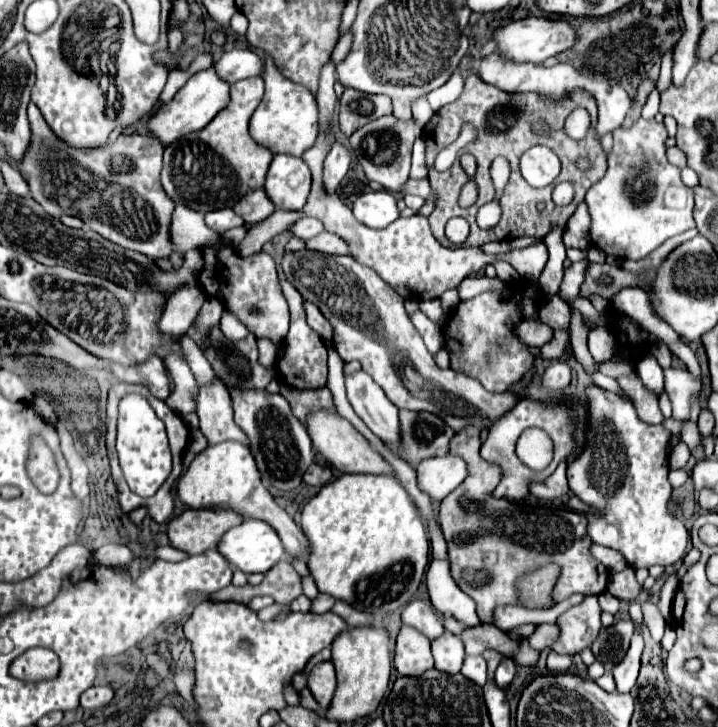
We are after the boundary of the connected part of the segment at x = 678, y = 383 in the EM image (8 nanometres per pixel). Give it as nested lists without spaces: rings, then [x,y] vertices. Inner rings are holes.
[[[669,366],[663,370],[665,390],[673,404],[673,418],[689,420],[691,418],[691,400],[701,394],[701,380],[693,376],[687,368]]]

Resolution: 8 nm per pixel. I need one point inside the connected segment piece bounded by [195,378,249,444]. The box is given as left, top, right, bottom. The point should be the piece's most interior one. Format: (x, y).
(213, 402)

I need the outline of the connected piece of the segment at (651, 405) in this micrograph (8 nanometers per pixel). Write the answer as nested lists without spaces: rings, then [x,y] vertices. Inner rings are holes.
[[[633,370],[631,374],[619,376],[617,384],[627,392],[627,396],[633,400],[633,406],[639,414],[639,418],[647,424],[663,424],[663,414],[659,410],[659,396],[651,392],[643,382],[641,376]]]

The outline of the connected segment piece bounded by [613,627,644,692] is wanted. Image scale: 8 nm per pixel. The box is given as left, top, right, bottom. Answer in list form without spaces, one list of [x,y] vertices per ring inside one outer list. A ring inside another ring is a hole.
[[[640,627],[631,638],[631,646],[629,646],[625,658],[613,668],[617,692],[629,692],[635,686],[635,680],[639,674],[639,658],[642,656],[643,649],[644,639]]]

